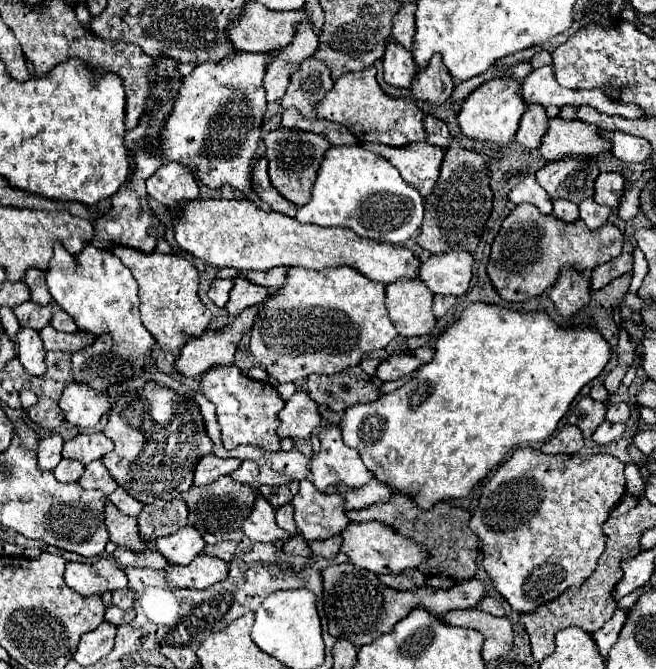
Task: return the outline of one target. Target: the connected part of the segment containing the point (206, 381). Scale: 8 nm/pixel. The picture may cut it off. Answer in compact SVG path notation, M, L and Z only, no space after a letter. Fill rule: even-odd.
M235 364L215 366L203 376L201 392L217 406L217 420L223 432L223 446L227 450L239 444L259 444L271 452L279 450L279 436L275 430L279 428L281 420L277 414L283 410L285 402L269 382L257 382L243 376Z

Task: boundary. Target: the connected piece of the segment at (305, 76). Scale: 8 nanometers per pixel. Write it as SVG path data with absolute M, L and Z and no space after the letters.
M307 58L291 78L287 94L281 100L281 108L297 108L301 116L315 118L315 100L325 98L331 86L333 80L329 76L329 68L319 60Z

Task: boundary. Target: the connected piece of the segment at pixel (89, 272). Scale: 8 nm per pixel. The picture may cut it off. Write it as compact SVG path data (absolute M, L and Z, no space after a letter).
M57 242L55 256L47 268L47 286L51 298L75 318L79 330L97 334L93 348L71 358L77 382L87 382L95 390L107 390L151 366L147 362L151 362L155 340L139 318L135 278L111 250L99 250L89 244L79 254L67 254L65 246Z

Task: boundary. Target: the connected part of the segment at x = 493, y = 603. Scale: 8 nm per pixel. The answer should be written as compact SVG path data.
M487 596L487 598L483 598L481 600L481 604L479 604L485 612L489 612L489 614L493 614L493 616L505 616L505 610L503 610L503 604L497 600L497 598L491 598L491 596Z

